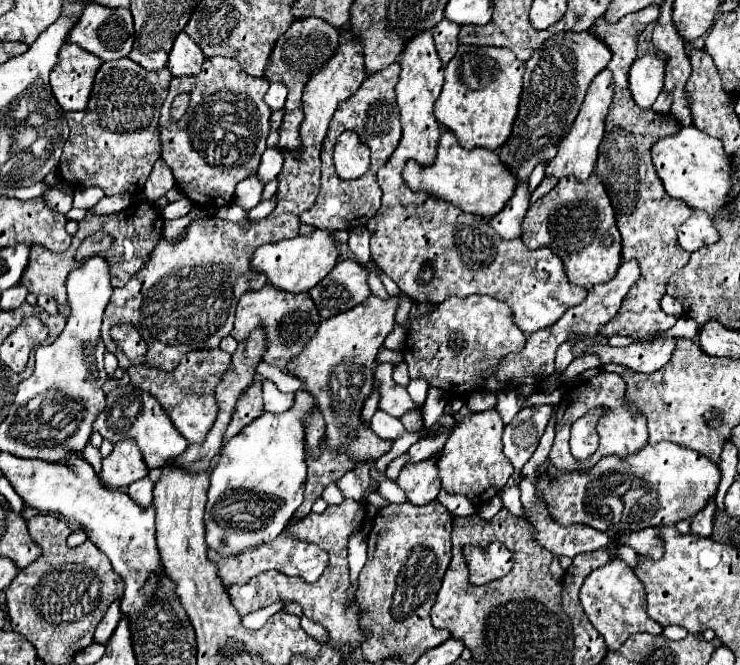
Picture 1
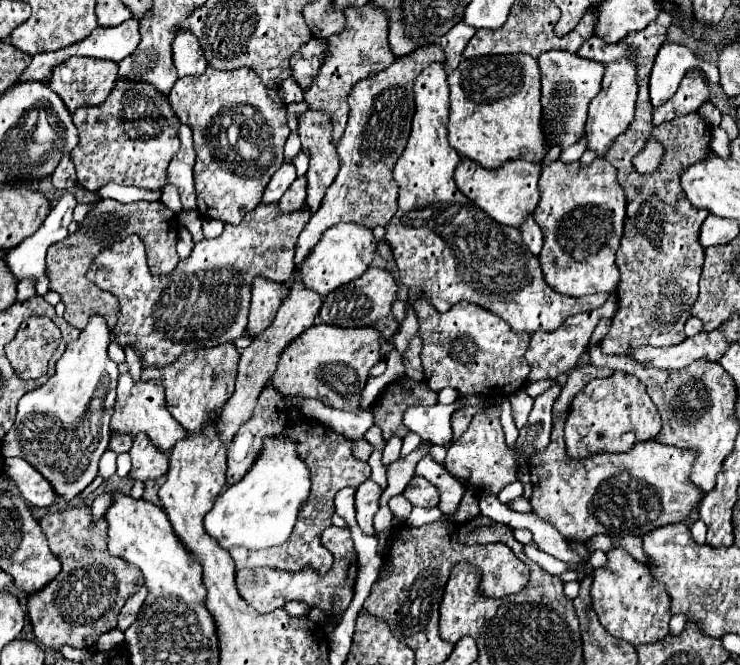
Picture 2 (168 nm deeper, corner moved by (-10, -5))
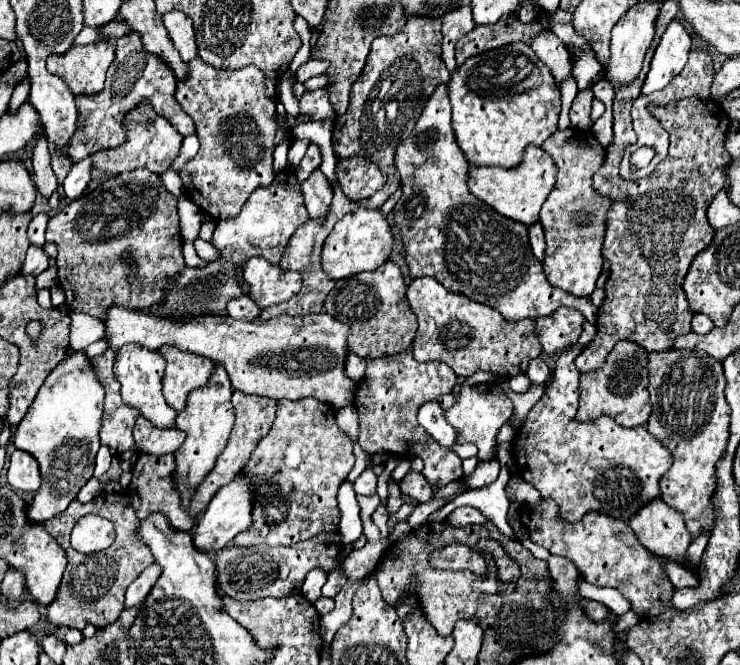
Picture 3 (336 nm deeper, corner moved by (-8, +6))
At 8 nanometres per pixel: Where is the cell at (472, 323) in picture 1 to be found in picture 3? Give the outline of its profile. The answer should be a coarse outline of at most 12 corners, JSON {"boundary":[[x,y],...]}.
{"boundary":[[412,280],[412,352],[462,378],[526,374],[534,320]]}

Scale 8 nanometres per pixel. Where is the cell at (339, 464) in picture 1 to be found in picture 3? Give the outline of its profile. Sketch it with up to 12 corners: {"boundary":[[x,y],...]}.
{"boundary":[[278,400],[234,546],[336,532],[354,448],[336,410]]}

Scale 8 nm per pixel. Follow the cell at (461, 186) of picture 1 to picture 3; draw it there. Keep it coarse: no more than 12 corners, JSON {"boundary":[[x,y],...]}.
{"boundary":[[538,146],[516,168],[468,170],[468,188],[530,226],[556,182]]}

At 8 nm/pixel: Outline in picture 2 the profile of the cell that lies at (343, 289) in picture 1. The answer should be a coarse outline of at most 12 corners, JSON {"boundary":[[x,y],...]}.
{"boundary":[[370,267],[324,297],[320,319],[376,327],[382,361],[396,349],[398,285]]}

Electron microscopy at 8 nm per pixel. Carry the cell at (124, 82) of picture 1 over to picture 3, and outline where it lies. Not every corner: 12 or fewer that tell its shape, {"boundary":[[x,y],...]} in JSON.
{"boundary":[[144,102],[124,118],[126,142],[94,152],[106,174],[166,172],[182,136]]}

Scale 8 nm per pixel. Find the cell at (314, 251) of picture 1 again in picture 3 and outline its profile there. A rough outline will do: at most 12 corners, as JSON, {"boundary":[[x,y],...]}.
{"boundary":[[380,210],[340,218],[322,246],[332,278],[374,270],[392,252]]}

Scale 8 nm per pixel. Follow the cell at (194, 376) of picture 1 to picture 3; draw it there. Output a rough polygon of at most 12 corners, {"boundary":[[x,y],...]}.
{"boundary":[[174,346],[166,360],[164,398],[182,412],[188,394],[208,384],[216,364]]}

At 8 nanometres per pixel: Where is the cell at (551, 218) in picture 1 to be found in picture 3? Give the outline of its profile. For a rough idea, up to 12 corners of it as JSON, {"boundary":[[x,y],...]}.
{"boundary":[[554,132],[558,166],[540,210],[544,274],[590,296],[604,266],[608,196],[592,188],[606,150]]}

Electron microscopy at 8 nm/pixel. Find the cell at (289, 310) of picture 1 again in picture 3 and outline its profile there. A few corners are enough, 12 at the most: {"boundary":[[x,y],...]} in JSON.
{"boundary":[[264,258],[244,264],[248,296],[262,310],[288,301],[301,274]]}

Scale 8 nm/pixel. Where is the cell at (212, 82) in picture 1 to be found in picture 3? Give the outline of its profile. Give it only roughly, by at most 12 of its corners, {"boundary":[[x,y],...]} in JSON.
{"boundary":[[190,60],[176,100],[200,150],[188,198],[232,218],[274,180],[278,90]]}

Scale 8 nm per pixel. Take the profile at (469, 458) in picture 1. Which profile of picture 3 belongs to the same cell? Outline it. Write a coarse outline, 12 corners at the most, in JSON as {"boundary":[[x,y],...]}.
{"boundary":[[496,384],[462,386],[446,410],[456,444],[496,458],[496,436],[514,408]]}

